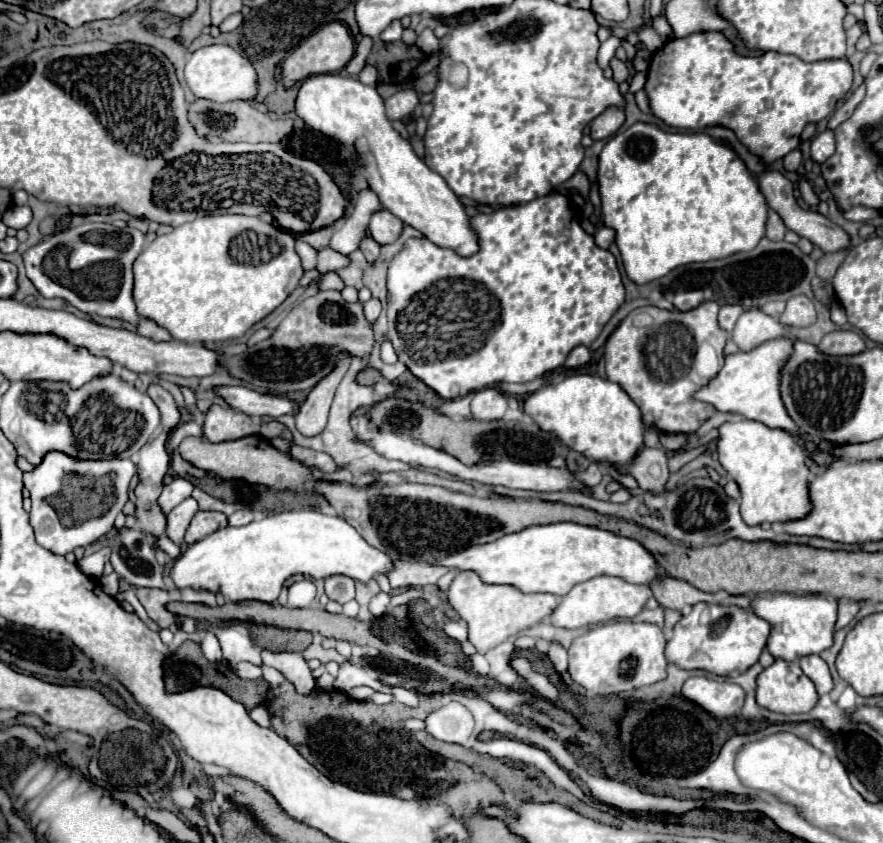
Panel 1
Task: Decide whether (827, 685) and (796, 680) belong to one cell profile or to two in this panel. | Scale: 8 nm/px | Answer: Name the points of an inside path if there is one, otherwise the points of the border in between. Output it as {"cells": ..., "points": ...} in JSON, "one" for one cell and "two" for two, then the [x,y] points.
{"cells":"two","points":[[799,661],[799,664],[801,665],[801,670],[803,670],[803,672],[813,681],[813,684],[817,689],[818,695],[822,697]]}

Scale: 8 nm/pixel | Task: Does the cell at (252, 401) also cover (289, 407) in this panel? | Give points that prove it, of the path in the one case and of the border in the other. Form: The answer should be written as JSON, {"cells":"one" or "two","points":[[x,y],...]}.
{"cells":"one","points":[[271,406]]}

